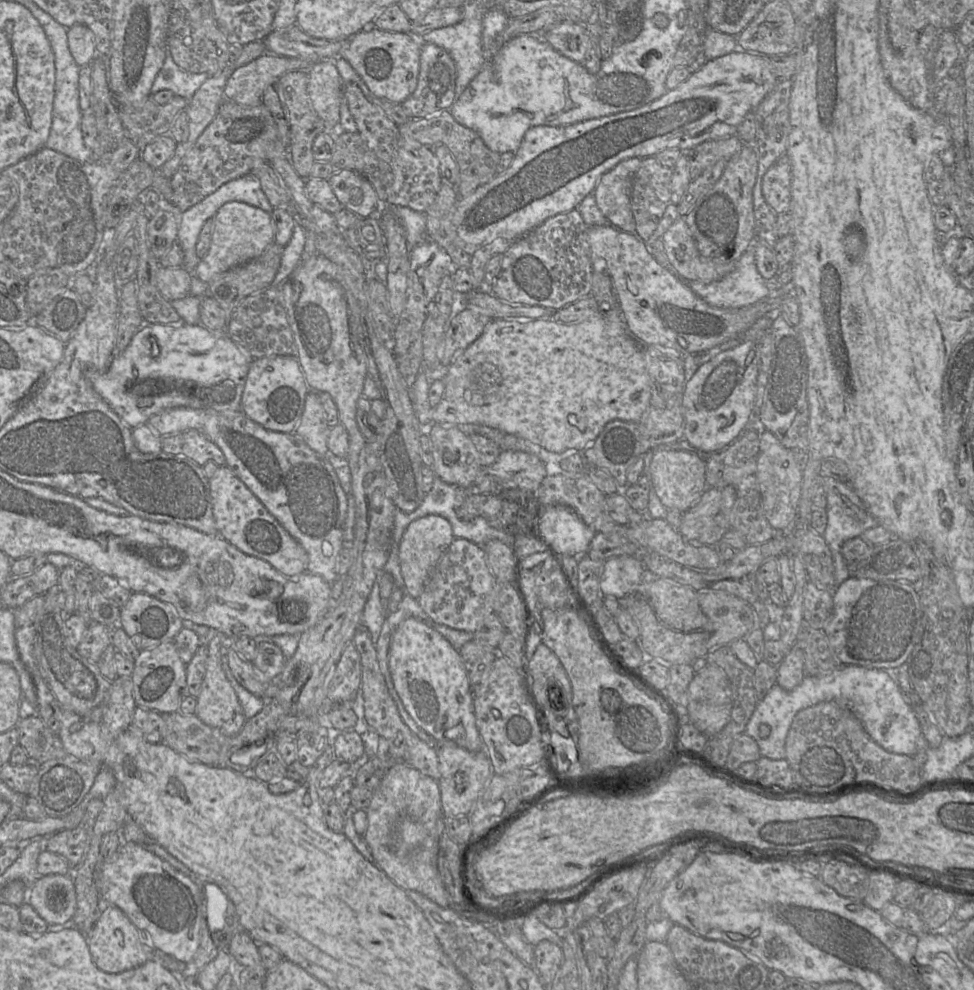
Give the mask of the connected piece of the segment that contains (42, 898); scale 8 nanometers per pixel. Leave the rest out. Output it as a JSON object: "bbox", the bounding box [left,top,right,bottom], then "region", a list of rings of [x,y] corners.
{"bbox":[25,874,76,931],"region":[[[71,874],[40,876],[29,889],[25,902],[47,923],[48,931],[73,928],[76,893]]]}

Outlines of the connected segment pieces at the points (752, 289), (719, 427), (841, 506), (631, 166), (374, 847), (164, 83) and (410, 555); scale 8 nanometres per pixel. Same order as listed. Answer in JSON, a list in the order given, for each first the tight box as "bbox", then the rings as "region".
[{"bbox":[687,248,770,309],"region":[[[753,248],[747,249],[735,263],[733,271],[722,279],[711,283],[690,281],[687,284],[710,306],[723,309],[754,304],[770,293],[767,280],[757,269]]]},{"bbox":[682,341,759,453],"region":[[[746,341],[716,354],[685,383],[682,393],[684,438],[705,453],[716,453],[744,430],[754,406],[759,354],[754,341]]]},{"bbox":[818,476,879,586],"region":[[[818,476],[827,494],[826,511],[827,525],[823,537],[831,551],[835,566],[835,582],[839,586],[851,575],[847,561],[841,553],[842,544],[851,538],[859,537],[865,530],[879,525],[878,521],[867,511],[863,501],[847,482],[840,482],[834,478]]]},{"bbox":[593,158,641,233],"region":[[[628,158],[604,173],[593,195],[598,208],[608,224],[627,233],[635,233],[635,221],[631,211],[630,197],[633,176],[640,167],[641,158]]]},{"bbox":[362,762,451,908],"region":[[[396,762],[373,790],[367,813],[367,829],[362,835],[376,865],[400,888],[417,891],[441,907],[451,908],[451,898],[437,869],[439,840],[444,831],[439,783],[405,762]]]},{"bbox":[151,44,210,101],"region":[[[167,44],[167,53],[166,53],[166,57],[163,63],[163,66],[161,68],[161,70],[158,72],[153,85],[151,87],[151,94],[155,94],[158,91],[161,90],[169,90],[171,92],[173,92],[174,95],[177,96],[181,96],[183,98],[185,98],[187,101],[189,101],[192,96],[195,94],[195,92],[200,88],[200,86],[210,77],[209,74],[207,73],[192,73],[192,72],[187,72],[183,69],[181,69],[173,60],[173,57],[170,53],[170,51],[168,50],[168,44]]]},{"bbox":[399,514,454,599],"region":[[[430,514],[412,521],[399,544],[399,563],[405,594],[417,599],[435,565],[454,540],[452,526],[440,515]]]}]

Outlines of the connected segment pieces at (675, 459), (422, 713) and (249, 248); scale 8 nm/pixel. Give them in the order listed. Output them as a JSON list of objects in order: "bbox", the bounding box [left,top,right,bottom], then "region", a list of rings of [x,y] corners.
[{"bbox":[649,449,707,513],"region":[[[655,449],[649,466],[649,478],[661,503],[681,513],[691,508],[707,489],[706,463],[696,453],[683,450]]]},{"bbox":[389,619,483,752],"region":[[[404,619],[392,635],[389,670],[405,710],[422,730],[442,746],[458,746],[470,752],[483,750],[463,660],[444,636],[419,619]]]},{"bbox":[193,202,274,283],"region":[[[243,202],[224,204],[214,216],[210,248],[193,271],[201,281],[208,283],[227,270],[260,256],[274,242],[271,214]]]}]

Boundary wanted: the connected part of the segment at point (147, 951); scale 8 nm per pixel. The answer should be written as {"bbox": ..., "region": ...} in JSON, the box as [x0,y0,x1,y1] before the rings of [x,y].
{"bbox":[87,905,157,974],"region":[[[103,905],[87,938],[93,963],[105,973],[118,974],[136,968],[150,959],[157,958],[155,948],[141,941],[139,929],[121,909],[113,905]]]}

